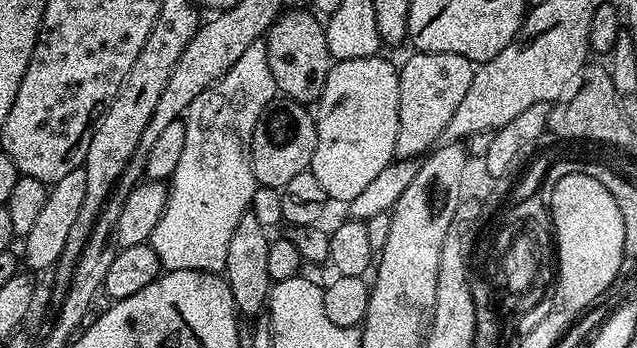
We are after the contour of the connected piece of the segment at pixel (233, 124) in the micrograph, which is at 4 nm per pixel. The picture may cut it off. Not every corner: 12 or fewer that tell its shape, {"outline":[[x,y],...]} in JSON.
{"outline":[[264,39],[203,90],[149,243],[224,271],[277,95]]}

